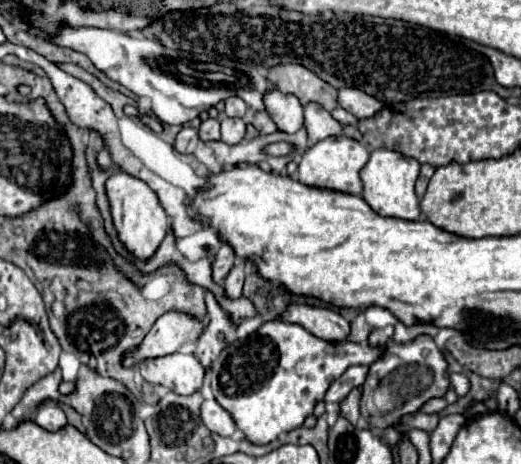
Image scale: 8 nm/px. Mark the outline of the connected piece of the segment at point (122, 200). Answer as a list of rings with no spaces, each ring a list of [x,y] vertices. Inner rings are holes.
[[[117,172],[107,180],[107,196],[111,202],[113,222],[119,234],[119,240],[137,256],[137,258],[151,258],[155,254],[155,248],[163,242],[163,236],[167,234],[167,228],[171,226],[171,220],[167,212],[163,210],[157,194],[141,180],[127,172]]]

